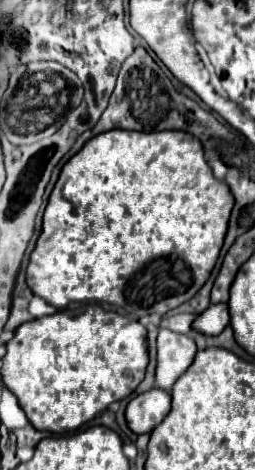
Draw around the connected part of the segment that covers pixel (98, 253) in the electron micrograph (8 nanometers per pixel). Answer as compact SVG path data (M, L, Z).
M119 128L103 132L95 138L91 138L63 166L63 170L59 174L59 180L49 196L49 204L43 214L43 232L41 232L37 246L31 254L31 262L27 268L27 284L33 290L33 294L45 298L55 308L65 308L69 302L97 300L97 302L109 302L109 304L123 308L129 314L129 318L133 318L133 320L139 320L141 316L147 316L147 314L167 314L169 310L191 300L199 292L199 288L207 282L207 278L219 258L233 206L235 206L235 198L233 198L229 186L223 180L215 180L215 176L211 174L211 168L207 166L207 160L203 156L201 142L197 138L193 138L191 134L187 134L183 130L133 132L133 130L119 130Z

